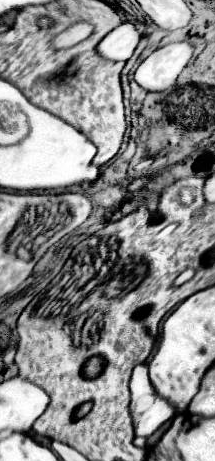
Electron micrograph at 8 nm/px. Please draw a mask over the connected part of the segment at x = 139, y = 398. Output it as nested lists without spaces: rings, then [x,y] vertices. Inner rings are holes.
[[[147,363],[133,369],[131,377],[131,415],[139,437],[153,435],[165,421],[177,415],[177,407],[169,399],[161,399],[149,379]]]

